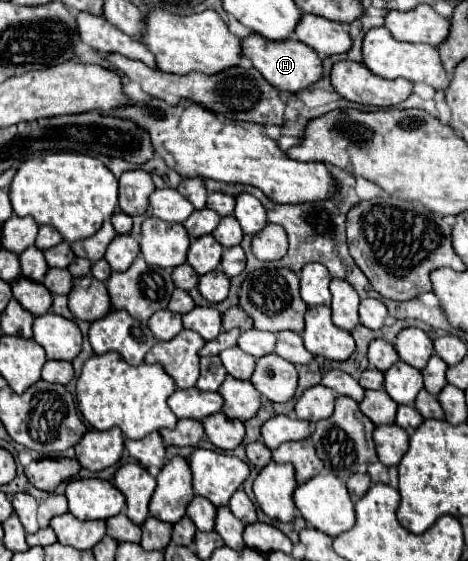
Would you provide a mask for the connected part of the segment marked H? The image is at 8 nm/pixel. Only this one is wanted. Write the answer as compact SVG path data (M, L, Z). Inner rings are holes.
M252 33L248 39L244 39L242 53L244 53L244 57L248 57L252 61L252 65L262 73L262 77L270 85L274 85L276 89L286 91L286 93L304 91L324 77L322 59L318 57L318 53L294 39L288 39L286 43L270 43L268 39L262 39L260 35Z

